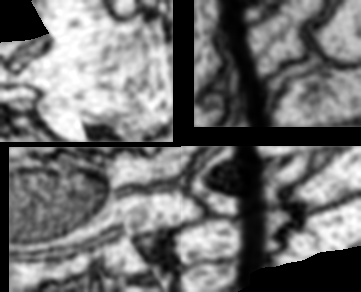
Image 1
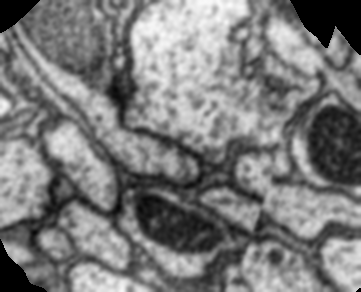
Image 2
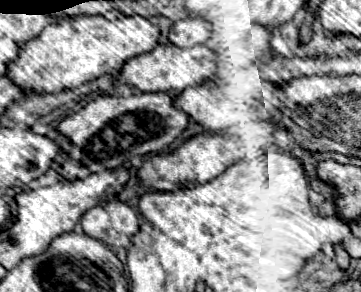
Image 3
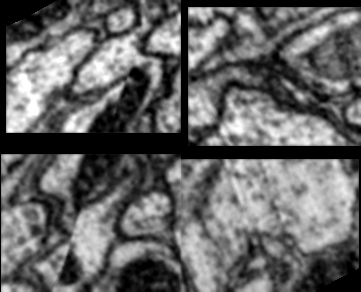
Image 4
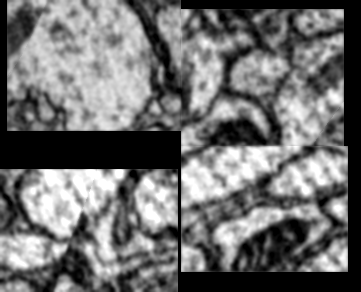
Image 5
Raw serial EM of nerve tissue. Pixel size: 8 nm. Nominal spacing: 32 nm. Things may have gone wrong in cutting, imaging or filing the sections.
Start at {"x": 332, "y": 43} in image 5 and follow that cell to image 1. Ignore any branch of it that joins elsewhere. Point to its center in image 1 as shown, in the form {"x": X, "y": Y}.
{"x": 115, "y": 76}

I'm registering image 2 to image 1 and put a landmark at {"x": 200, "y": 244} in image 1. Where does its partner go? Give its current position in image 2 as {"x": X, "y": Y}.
{"x": 78, "y": 222}

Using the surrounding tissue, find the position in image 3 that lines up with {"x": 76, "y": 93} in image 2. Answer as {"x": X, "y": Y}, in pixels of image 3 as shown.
{"x": 289, "y": 90}

